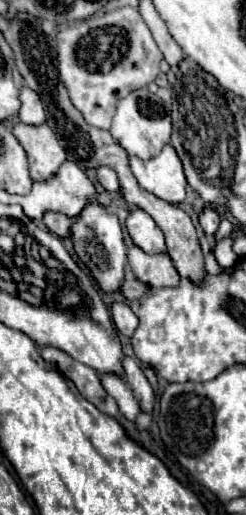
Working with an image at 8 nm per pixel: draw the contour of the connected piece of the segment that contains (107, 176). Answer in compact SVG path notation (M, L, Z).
M107 166L97 168L97 180L107 192L119 192L119 178L117 178L115 170L111 170Z

